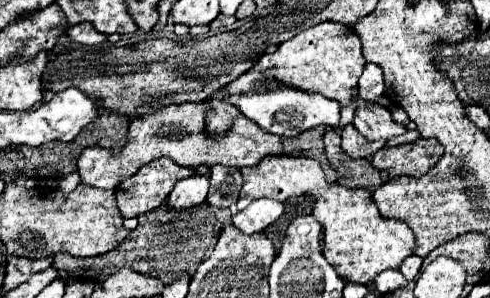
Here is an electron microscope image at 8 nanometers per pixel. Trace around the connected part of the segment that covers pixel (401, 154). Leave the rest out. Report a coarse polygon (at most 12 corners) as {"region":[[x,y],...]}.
{"region":[[433,137],[383,147],[373,165],[389,177],[423,177],[443,155]]}

